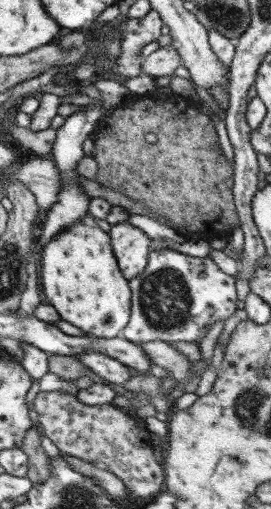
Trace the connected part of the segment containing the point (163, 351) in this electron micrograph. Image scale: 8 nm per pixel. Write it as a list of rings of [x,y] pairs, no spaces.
[[[151,341],[137,343],[149,360],[165,371],[170,372],[175,381],[179,382],[191,370],[191,362],[166,342]]]

